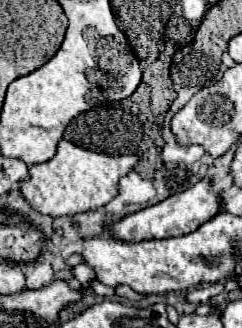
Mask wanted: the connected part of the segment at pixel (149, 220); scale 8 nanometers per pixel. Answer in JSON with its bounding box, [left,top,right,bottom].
[108,180,220,242]

